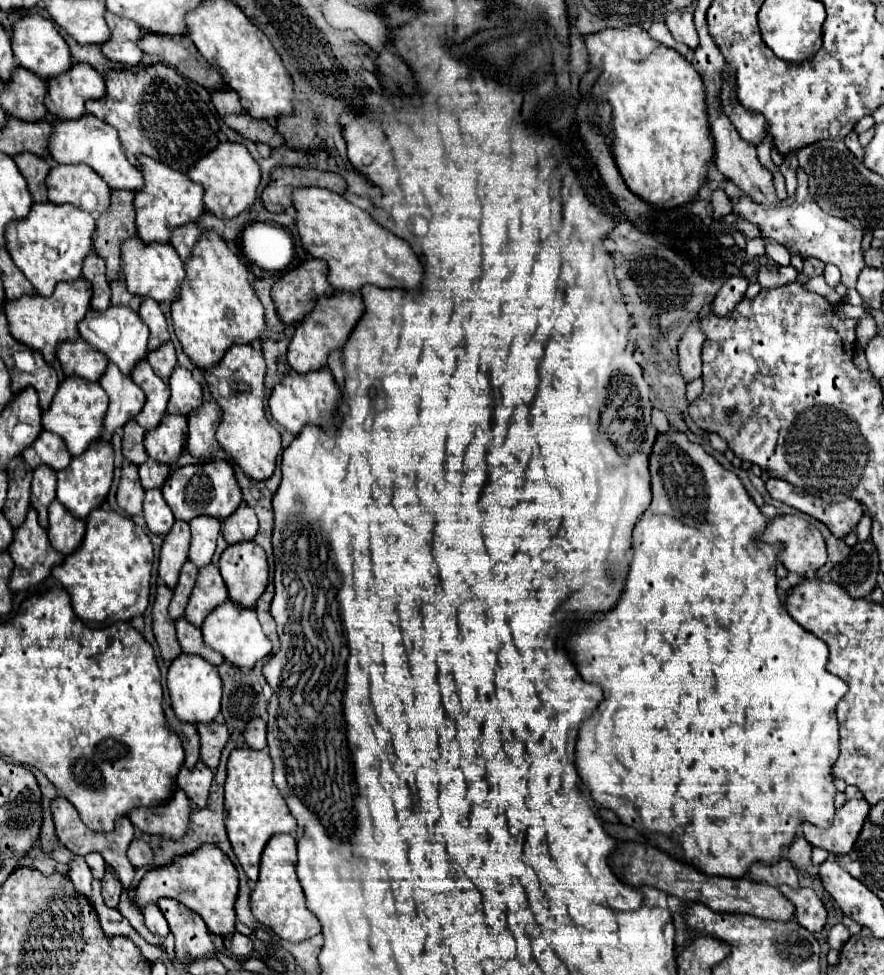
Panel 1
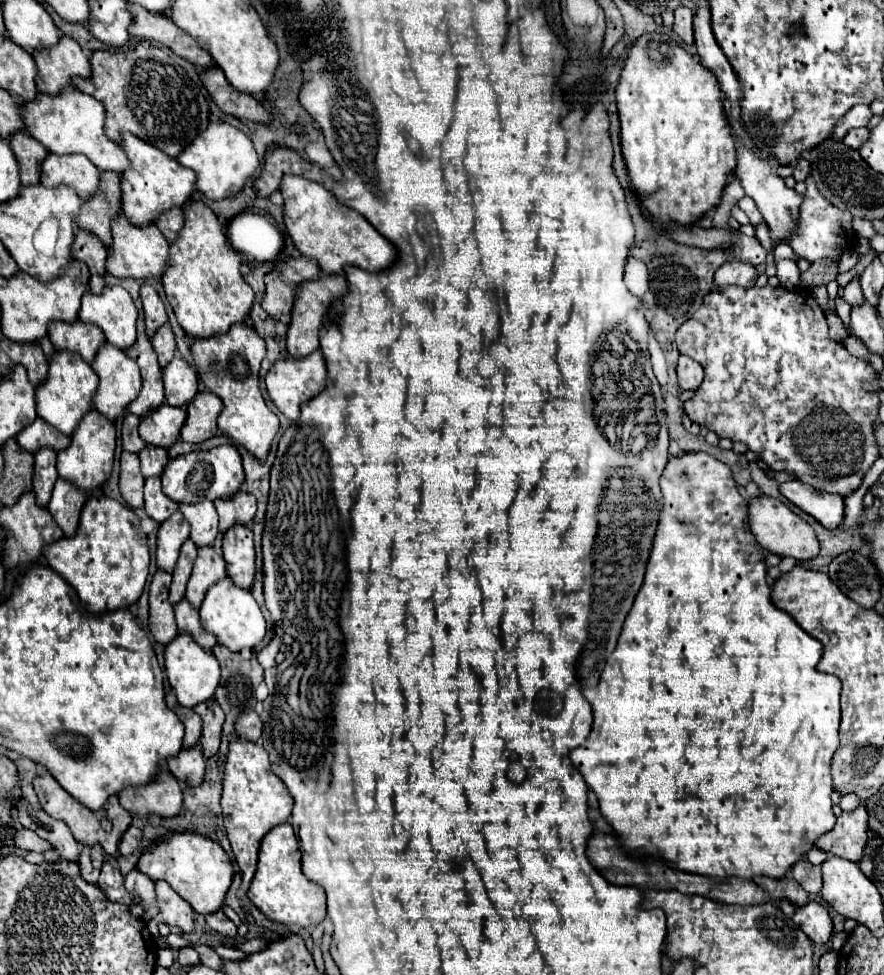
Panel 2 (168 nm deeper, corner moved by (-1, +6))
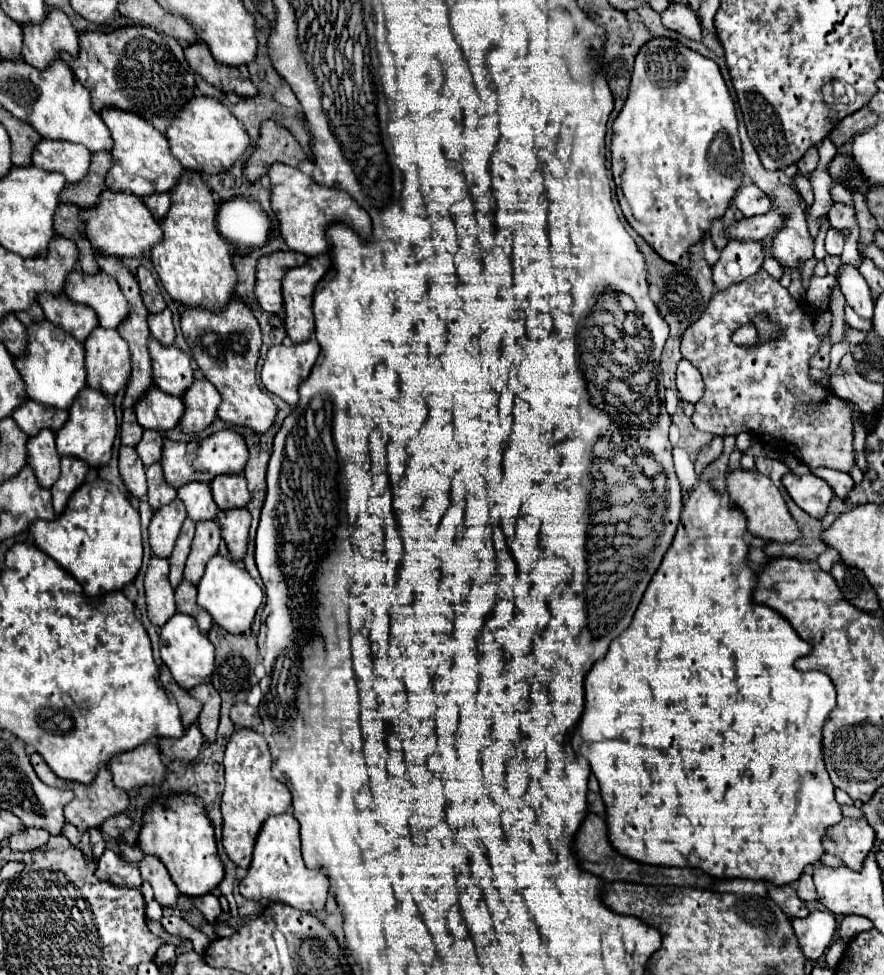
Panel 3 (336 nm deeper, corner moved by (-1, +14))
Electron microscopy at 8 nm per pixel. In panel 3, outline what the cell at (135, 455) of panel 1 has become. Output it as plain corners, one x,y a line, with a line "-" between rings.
125,409
123,411
123,421
121,421
121,443
135,447
141,441
141,435
143,435
143,427
137,423
135,411

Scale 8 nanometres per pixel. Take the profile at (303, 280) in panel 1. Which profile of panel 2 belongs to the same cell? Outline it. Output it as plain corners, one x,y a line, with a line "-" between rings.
299,257
279,263
271,273
265,275
265,299
263,309
273,317
281,319
287,317
293,309
295,291
303,281
317,279
321,273
319,263
315,259

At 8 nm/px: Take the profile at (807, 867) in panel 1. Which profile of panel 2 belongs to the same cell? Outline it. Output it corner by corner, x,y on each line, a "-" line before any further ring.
801,857
793,867
791,867
791,875
801,883
801,887
807,893
819,893
823,887
823,879
821,879
821,867
819,865
811,865
807,861
807,857

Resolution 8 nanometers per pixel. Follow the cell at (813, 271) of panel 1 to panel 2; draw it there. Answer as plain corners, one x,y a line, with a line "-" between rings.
823,259
811,263
811,267
805,273
801,273
801,283
805,287
817,287
817,285
827,285
835,277
837,277
837,263

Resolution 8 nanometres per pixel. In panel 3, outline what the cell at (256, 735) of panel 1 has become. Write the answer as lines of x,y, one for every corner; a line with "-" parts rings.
237,703
231,709
231,721
235,723
235,727
247,727
247,729
255,729
261,723
259,711
257,707
251,707
249,703

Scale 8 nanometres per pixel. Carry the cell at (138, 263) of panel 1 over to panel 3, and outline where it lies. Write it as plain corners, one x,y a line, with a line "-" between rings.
105,189
105,193
101,193
101,201
97,201
97,209
79,209
79,213
85,221
85,235
91,241
93,249
99,249
107,255
121,259
141,257
143,253
151,251
151,247
163,237
159,223
153,219
149,209
145,209
143,201
139,197
133,197
133,193

